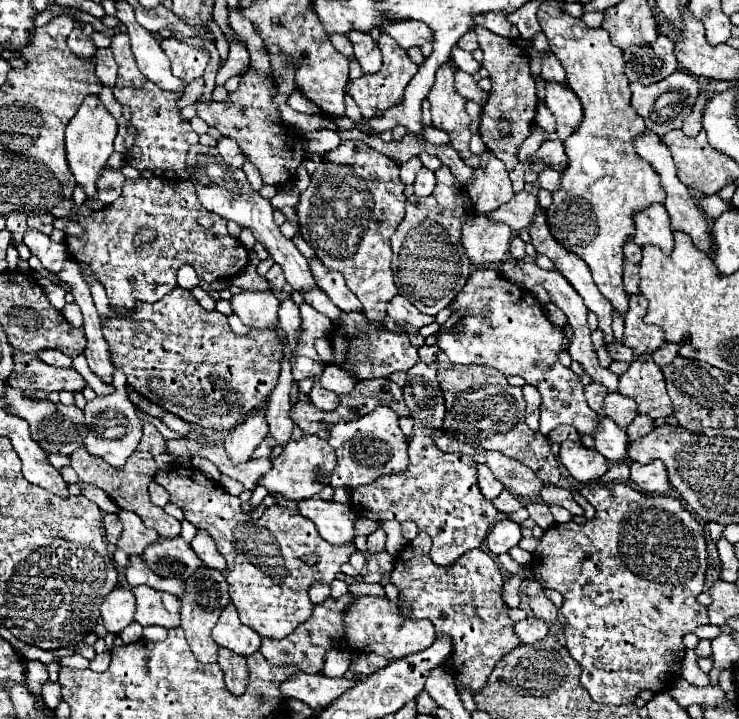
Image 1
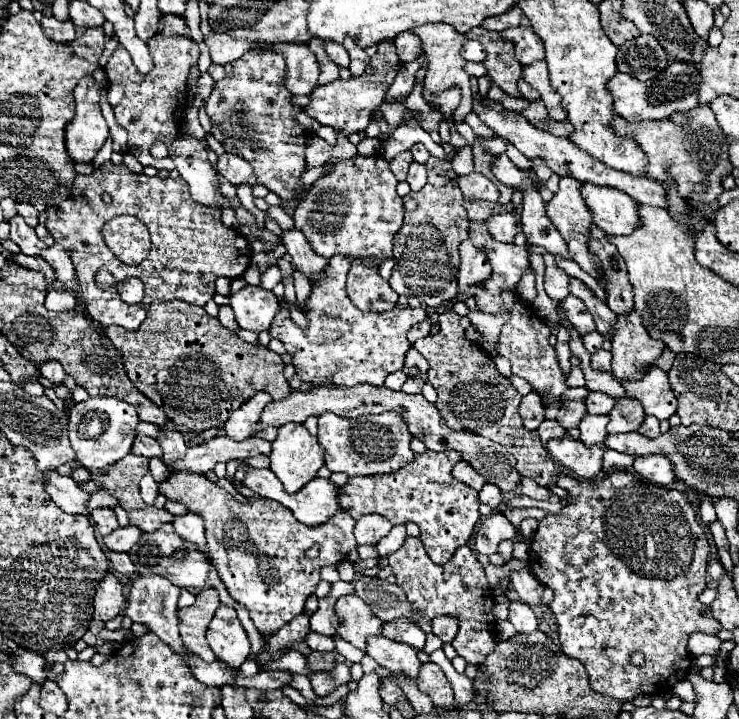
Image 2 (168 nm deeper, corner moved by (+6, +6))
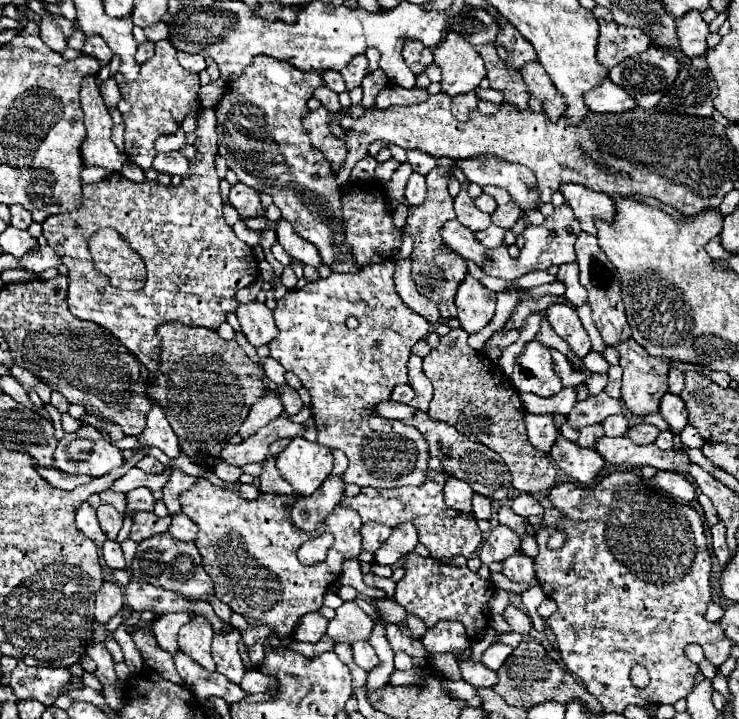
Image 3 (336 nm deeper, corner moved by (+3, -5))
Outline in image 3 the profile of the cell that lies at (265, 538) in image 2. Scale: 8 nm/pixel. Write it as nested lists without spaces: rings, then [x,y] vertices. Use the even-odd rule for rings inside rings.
[[[199,478],[197,486],[183,492],[179,500],[183,512],[199,526],[201,534],[195,544],[205,572],[215,582],[217,598],[229,604],[233,612],[239,612],[251,626],[269,626],[281,638],[293,634],[303,614],[317,612],[323,606],[323,594],[339,578],[343,562],[357,558],[361,552],[361,518],[341,504],[319,530],[303,532],[285,514],[285,504],[291,496],[261,494],[257,500],[247,502],[237,492]],[[325,532],[335,536],[327,558],[311,566],[301,564],[297,560],[299,546]]]

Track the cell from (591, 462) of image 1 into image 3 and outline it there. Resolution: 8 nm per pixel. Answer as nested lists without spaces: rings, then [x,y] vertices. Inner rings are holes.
[[[559,438],[553,444],[549,456],[565,474],[569,474],[581,486],[591,486],[605,466],[605,460],[597,454],[595,448],[581,448],[579,444],[565,438]]]

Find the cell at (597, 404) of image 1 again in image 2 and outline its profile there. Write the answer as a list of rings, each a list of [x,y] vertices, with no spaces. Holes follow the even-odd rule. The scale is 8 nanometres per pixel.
[[[592,391],[588,393],[588,413],[592,415],[608,415],[614,407],[614,399],[608,397],[606,393]]]

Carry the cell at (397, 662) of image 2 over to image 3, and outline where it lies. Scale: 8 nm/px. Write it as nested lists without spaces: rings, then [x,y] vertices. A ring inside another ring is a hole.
[[[357,642],[353,644],[353,660],[365,670],[365,672],[371,672],[375,668],[375,664],[379,662],[373,646],[369,642]]]

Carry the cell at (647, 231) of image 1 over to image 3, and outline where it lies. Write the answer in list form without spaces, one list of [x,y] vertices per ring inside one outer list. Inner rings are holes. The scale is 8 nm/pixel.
[[[561,184],[559,188],[565,200],[571,204],[583,232],[595,234],[595,218],[613,222],[615,220],[615,200],[609,194],[595,192],[583,184]]]

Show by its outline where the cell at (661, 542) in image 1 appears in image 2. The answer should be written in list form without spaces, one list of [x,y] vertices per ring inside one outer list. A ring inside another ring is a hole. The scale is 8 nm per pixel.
[[[614,471],[606,477],[600,477],[600,479],[576,479],[576,477],[570,477],[570,475],[562,475],[558,477],[556,481],[558,487],[566,489],[568,491],[568,505],[562,507],[560,513],[556,515],[546,515],[542,521],[540,521],[540,527],[538,531],[534,533],[532,537],[532,543],[530,543],[530,569],[532,573],[546,585],[554,591],[554,599],[550,601],[550,609],[556,617],[556,623],[558,623],[558,637],[560,637],[560,645],[562,645],[562,653],[568,655],[568,657],[574,657],[578,659],[586,671],[588,671],[588,677],[590,677],[590,685],[594,691],[598,693],[604,693],[604,695],[610,695],[622,703],[626,701],[632,701],[636,695],[668,695],[670,689],[674,687],[674,683],[686,679],[688,675],[688,669],[692,667],[692,657],[688,655],[688,637],[696,631],[702,631],[702,633],[718,633],[722,629],[722,625],[712,617],[710,613],[710,607],[702,605],[698,601],[698,595],[706,589],[706,563],[708,563],[708,539],[706,539],[706,533],[704,529],[698,525],[696,521],[696,513],[694,513],[694,507],[690,505],[688,497],[676,489],[668,489],[668,487],[658,487],[650,481],[644,481],[642,477],[630,473],[630,471]],[[632,651],[642,651],[646,655],[646,663],[642,667],[632,667],[628,657]]]

